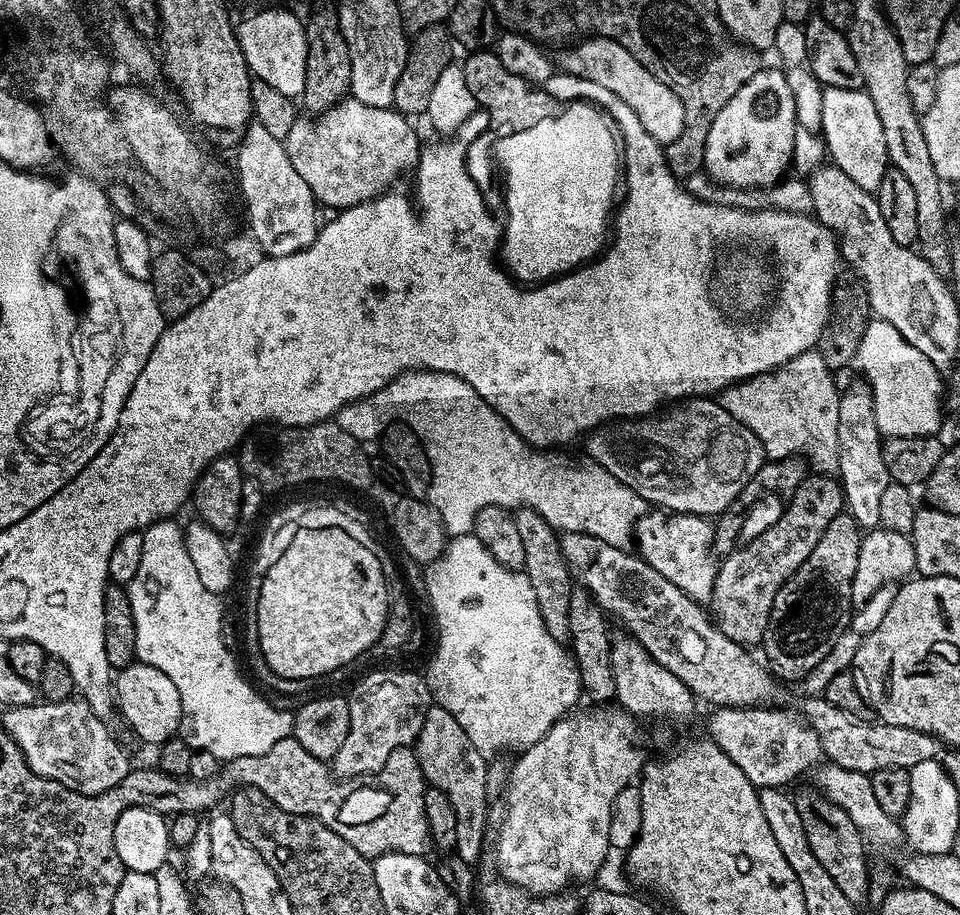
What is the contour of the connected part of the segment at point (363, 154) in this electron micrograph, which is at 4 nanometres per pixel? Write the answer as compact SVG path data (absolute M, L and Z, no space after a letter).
M348 96L334 107L321 113L316 119L305 117L297 117L293 129L283 141L284 148L290 162L294 165L294 170L305 179L311 192L315 194L316 200L323 207L326 205L332 208L331 210L343 210L383 195L404 168L415 167L420 159L422 143L420 144L411 125L413 123L394 108L368 106L354 97Z

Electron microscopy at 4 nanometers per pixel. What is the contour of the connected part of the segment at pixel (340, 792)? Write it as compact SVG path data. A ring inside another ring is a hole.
M291 736L274 742L270 750L262 755L243 755L232 760L234 764L240 764L240 780L237 787L253 787L262 790L280 809L286 810L294 816L309 816L318 819L336 832L336 812L348 804L348 800L356 800L360 792L364 792L364 782L351 784L347 779L338 777L333 769L308 750L303 749L302 744ZM316 800L324 804L324 808L316 808Z

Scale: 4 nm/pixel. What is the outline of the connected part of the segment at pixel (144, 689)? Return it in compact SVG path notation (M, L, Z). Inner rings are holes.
M136 660L121 669L114 680L114 698L119 713L121 710L142 741L160 746L173 739L179 731L181 698L174 682L157 667Z

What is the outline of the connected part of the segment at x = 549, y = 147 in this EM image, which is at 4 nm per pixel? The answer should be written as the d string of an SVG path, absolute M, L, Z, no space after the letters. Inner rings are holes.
M568 102L562 114L558 114L556 118L551 118L548 124L541 124L538 130L534 130L534 160L532 162L524 162L524 160L514 160L514 166L510 168L514 176L510 176L509 196L502 201L502 208L508 211L508 221L505 219L502 224L502 264L505 269L508 268L513 277L521 285L535 286L539 283L547 282L555 279L559 275L565 275L570 271L588 263L592 252L598 248L600 240L602 240L602 232L604 232L604 222L606 222L606 212L610 206L610 198L612 198L612 188L614 188L614 170L616 170L616 154L614 154L614 144L612 138L608 134L606 123L597 119L595 114L596 105L587 102Z

